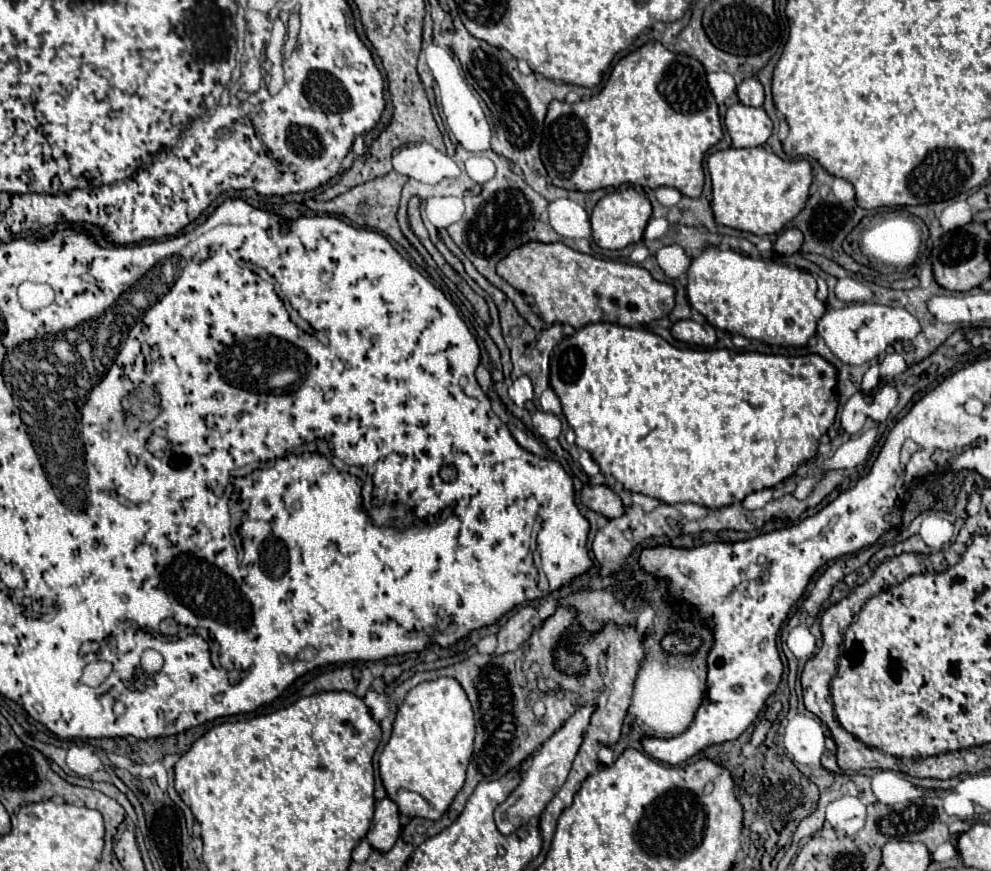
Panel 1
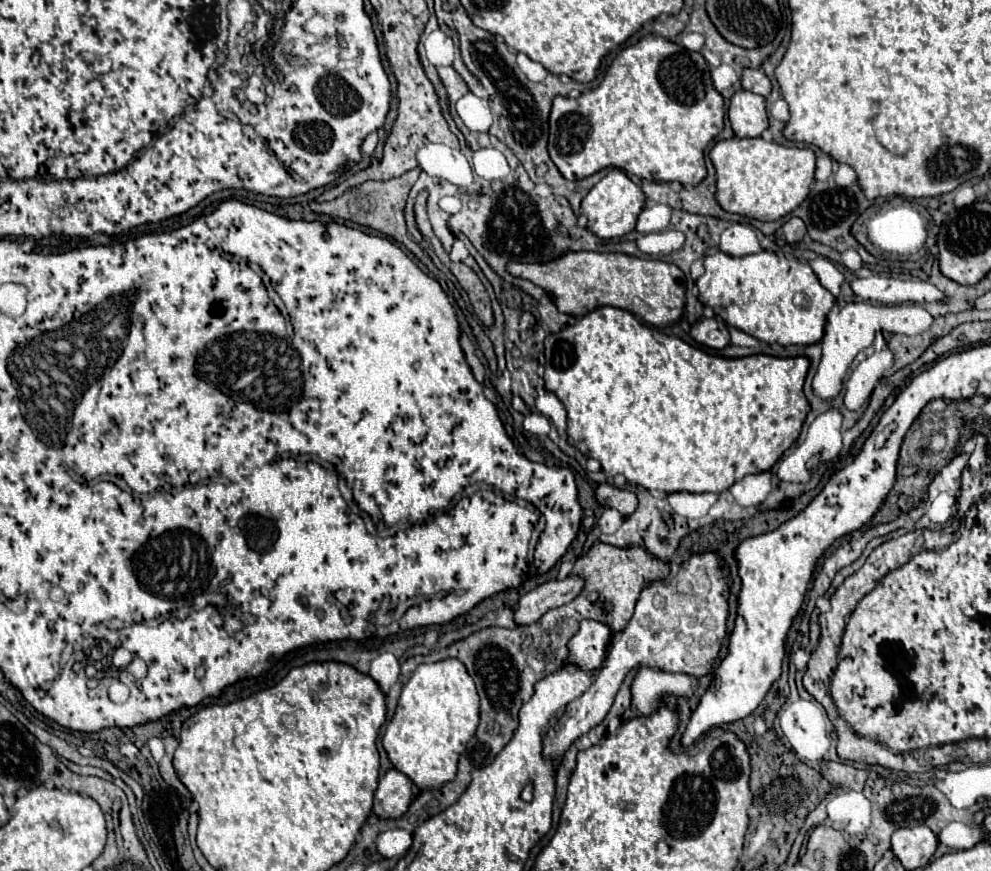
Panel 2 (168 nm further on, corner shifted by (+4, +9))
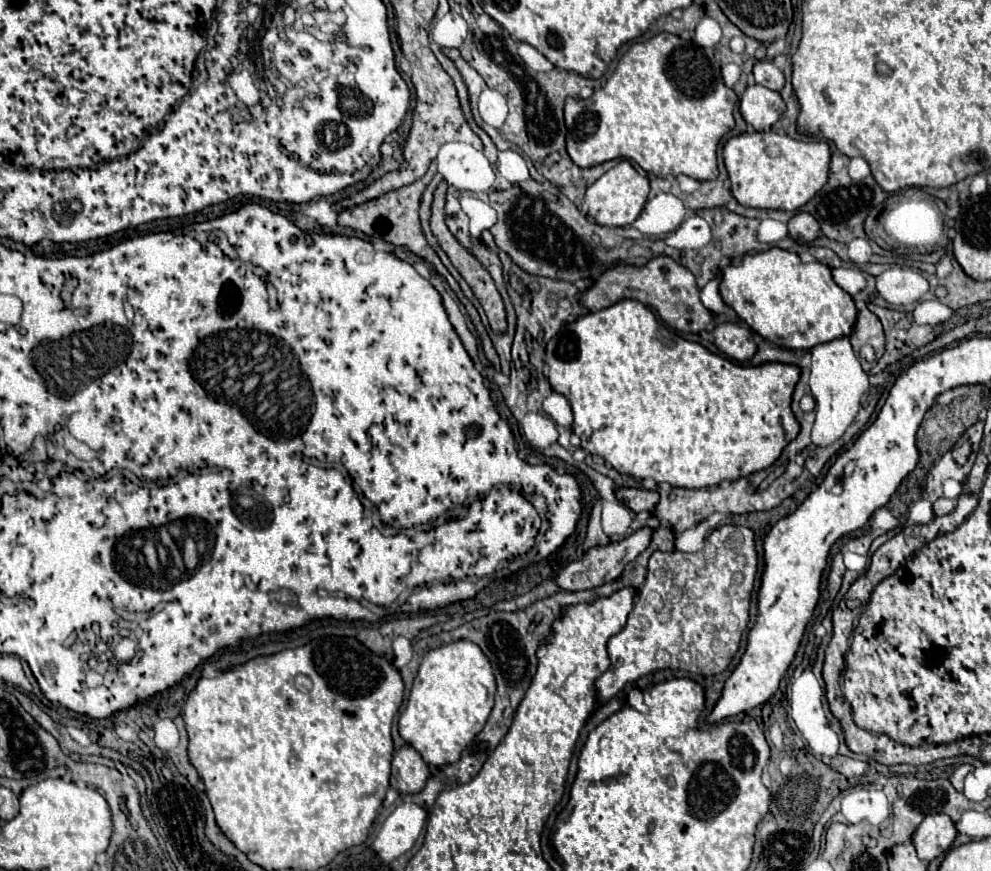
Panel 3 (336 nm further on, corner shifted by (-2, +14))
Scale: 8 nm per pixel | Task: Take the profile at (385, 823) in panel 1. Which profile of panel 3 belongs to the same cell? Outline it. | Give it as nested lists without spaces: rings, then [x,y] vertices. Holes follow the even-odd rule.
[[[406,744],[394,752],[390,786],[398,788],[402,794],[420,792],[428,776],[430,776],[428,764],[420,758],[420,754],[412,746]]]

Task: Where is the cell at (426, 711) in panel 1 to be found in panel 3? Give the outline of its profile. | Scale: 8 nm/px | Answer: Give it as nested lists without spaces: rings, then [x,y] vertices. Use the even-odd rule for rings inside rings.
[[[456,640],[450,644],[442,644],[438,648],[432,648],[422,658],[406,710],[400,714],[400,720],[398,720],[400,736],[410,746],[414,746],[428,764],[434,764],[438,768],[446,764],[454,764],[460,760],[462,748],[468,746],[470,740],[484,728],[490,716],[490,710],[494,706],[494,692],[496,692],[496,680],[492,674],[492,664],[488,662],[488,656],[480,650],[480,646],[476,646],[470,640]]]

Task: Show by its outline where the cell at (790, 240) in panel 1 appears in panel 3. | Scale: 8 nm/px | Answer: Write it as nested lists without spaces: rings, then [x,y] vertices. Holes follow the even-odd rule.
[[[800,212],[788,222],[788,236],[796,242],[814,242],[820,236],[820,224],[808,212]]]

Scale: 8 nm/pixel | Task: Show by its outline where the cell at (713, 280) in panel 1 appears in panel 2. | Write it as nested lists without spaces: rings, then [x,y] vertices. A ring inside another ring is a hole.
[[[720,249],[710,253],[704,257],[704,275],[696,279],[696,287],[700,303],[712,307],[726,325],[742,329],[760,341],[780,345],[810,345],[820,341],[826,315],[836,303],[836,297],[818,283],[808,263],[794,257],[778,257],[768,251],[744,257],[732,257]]]

